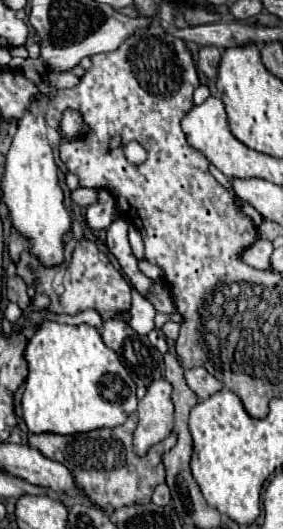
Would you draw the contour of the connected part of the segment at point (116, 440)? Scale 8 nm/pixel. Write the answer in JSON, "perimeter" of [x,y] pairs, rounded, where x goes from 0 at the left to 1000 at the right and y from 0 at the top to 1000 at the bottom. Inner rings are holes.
{"perimeter":[[[452,784],[438,803],[417,803],[403,811],[332,811],[311,819],[276,822],[106,822],[106,841],[134,849],[170,868],[191,868],[240,883],[240,890],[261,898],[269,921],[283,921],[346,958],[360,958],[375,970],[396,970],[424,958],[459,958],[488,951],[530,951],[537,932],[551,917],[580,913],[587,905],[587,883],[572,875],[572,864],[587,853],[601,853],[622,837],[622,819],[608,819],[572,837],[551,837],[523,849],[509,864],[495,864],[466,845],[466,822],[488,803],[488,784]]]}

